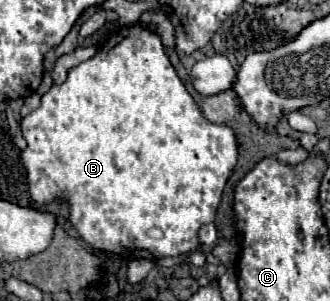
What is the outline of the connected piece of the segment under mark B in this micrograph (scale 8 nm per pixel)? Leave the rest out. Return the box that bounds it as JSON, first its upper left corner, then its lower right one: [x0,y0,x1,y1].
[20,24,238,260]

